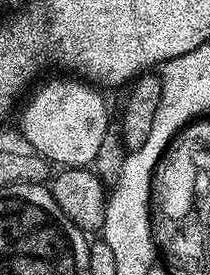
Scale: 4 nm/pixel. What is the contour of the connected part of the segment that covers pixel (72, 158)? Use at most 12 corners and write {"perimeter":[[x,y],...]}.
{"perimeter":[[81,78],[42,79],[20,109],[26,145],[92,165],[109,108]]}

